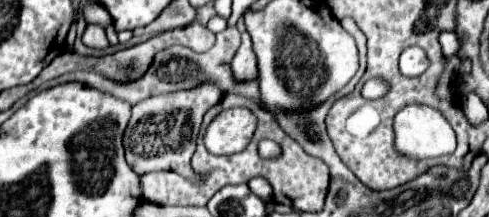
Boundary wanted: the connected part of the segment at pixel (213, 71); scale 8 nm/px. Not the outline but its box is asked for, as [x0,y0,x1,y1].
[44,27,270,111]

